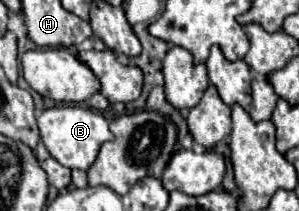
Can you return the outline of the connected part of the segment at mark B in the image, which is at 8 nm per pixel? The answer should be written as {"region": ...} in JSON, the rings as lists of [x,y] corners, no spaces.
{"region":[[[55,106],[55,108],[47,108],[41,112],[41,116],[37,118],[37,126],[41,130],[41,140],[45,144],[45,148],[49,150],[49,154],[65,168],[79,168],[79,170],[87,170],[97,154],[103,142],[113,140],[113,134],[109,130],[109,122],[103,118],[101,112],[91,110],[91,108],[83,108],[83,106]]]}

